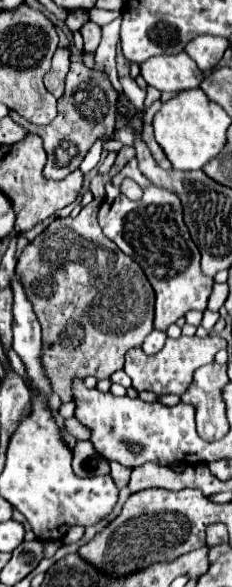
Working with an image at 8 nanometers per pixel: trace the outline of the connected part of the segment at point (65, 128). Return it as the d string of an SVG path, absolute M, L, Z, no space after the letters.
M82 61L70 63L70 71L66 75L66 91L58 99L58 115L48 125L34 125L28 121L24 125L26 131L36 133L44 141L44 149L48 153L48 163L44 167L44 175L48 179L64 179L72 171L76 171L90 151L90 147L98 139L114 139L114 123L116 123L116 101L118 91L112 87L106 73L88 69Z

